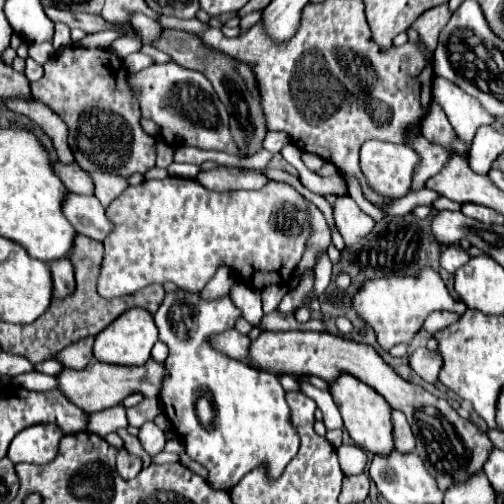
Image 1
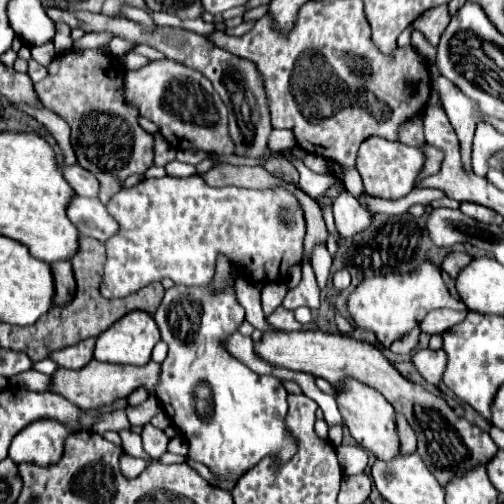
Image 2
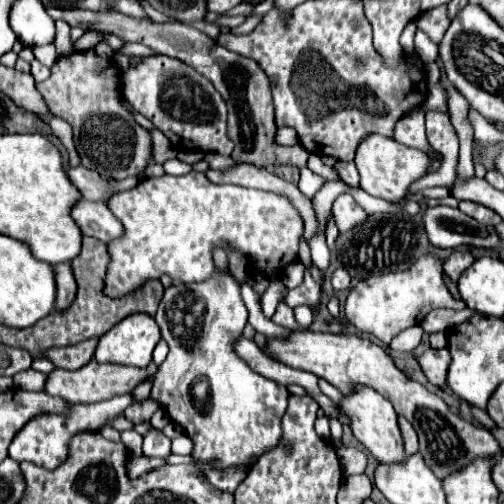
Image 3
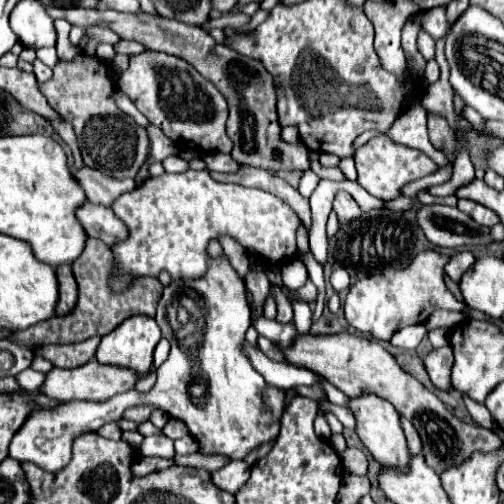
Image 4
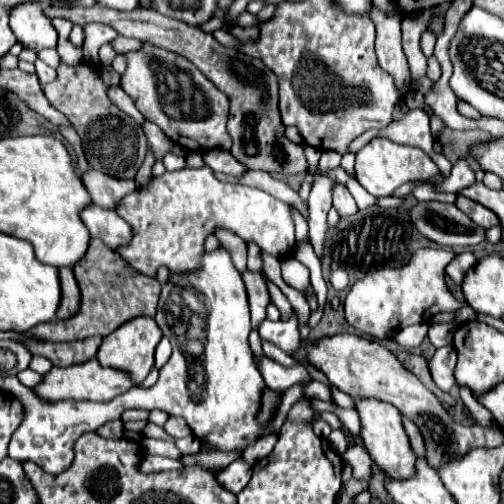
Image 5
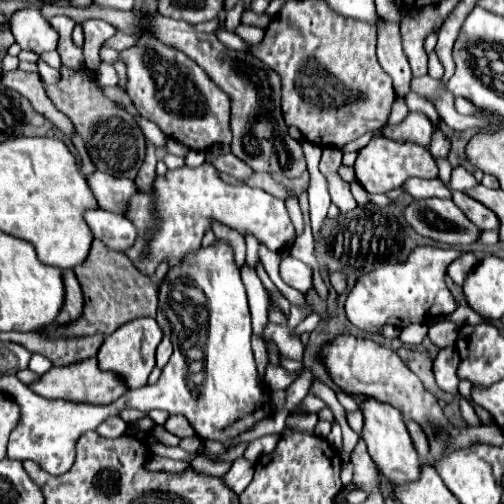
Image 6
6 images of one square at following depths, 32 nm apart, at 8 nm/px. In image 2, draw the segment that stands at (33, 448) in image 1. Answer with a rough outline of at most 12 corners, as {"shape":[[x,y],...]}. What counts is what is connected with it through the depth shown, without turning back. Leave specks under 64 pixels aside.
{"shape":[[38,420],[12,440],[12,460],[38,466],[60,458],[70,432]]}

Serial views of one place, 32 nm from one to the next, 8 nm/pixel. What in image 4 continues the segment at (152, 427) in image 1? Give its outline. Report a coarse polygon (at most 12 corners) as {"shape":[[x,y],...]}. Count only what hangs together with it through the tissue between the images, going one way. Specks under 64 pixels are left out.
{"shape":[[162,434],[146,436],[142,442],[144,456],[172,458],[172,440]]}

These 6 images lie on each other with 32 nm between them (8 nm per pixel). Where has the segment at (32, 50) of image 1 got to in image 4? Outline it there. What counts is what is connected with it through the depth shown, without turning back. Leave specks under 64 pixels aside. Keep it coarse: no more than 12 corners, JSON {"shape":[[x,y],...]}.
{"shape":[[38,48],[36,58],[50,68],[58,62],[56,48]]}

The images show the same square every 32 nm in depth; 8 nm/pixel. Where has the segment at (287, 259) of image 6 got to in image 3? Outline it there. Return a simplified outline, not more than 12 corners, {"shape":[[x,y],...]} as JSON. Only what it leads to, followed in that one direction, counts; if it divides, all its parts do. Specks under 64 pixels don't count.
{"shape":[[296,262],[284,270],[286,288],[302,284],[304,266]]}

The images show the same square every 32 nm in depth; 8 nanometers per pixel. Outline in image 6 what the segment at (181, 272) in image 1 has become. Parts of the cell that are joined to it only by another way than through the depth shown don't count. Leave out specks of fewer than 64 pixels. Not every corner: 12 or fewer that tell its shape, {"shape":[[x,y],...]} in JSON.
{"shape":[[208,162],[128,198],[124,254],[146,276],[200,250],[214,220],[280,252],[280,198],[224,184]]}

